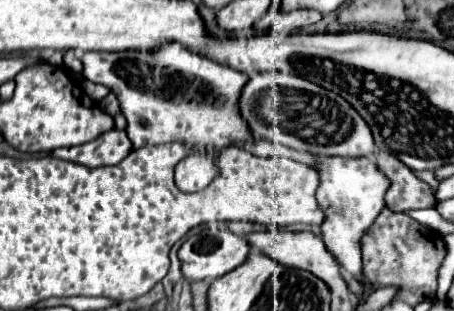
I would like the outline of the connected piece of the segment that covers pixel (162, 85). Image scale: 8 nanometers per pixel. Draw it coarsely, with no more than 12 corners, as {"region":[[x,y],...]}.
{"region":[[177,42],[85,52],[133,148],[255,140],[247,76]]}

